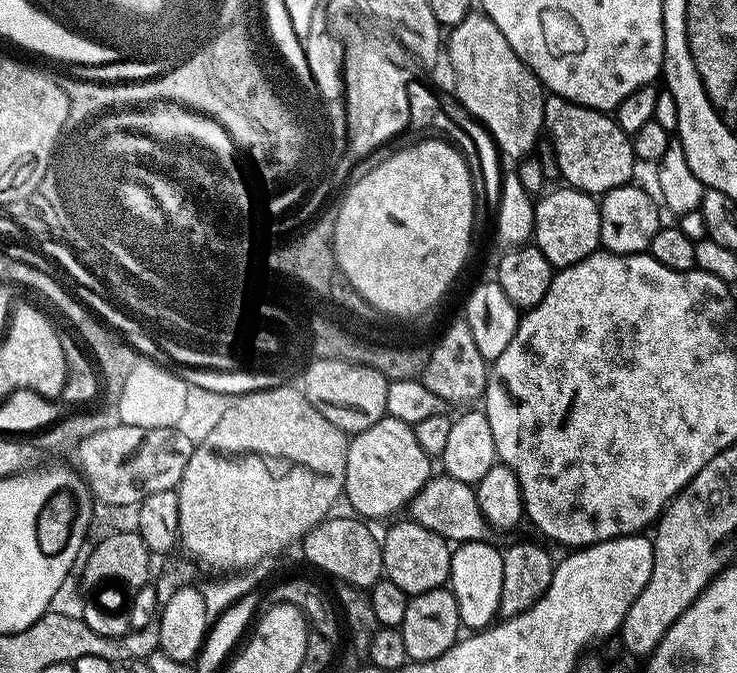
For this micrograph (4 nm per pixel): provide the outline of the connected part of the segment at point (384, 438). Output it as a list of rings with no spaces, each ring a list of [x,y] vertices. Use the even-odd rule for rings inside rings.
[[[385,415],[366,430],[349,439],[346,454],[344,496],[357,517],[369,521],[392,516],[400,507],[411,505],[424,484],[434,475],[433,461],[418,444],[415,427]],[[369,516],[369,517],[368,517]],[[372,519],[372,520],[371,520]]]

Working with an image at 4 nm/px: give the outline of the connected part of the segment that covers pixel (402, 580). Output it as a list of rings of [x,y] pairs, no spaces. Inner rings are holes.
[[[405,518],[401,524],[394,525],[382,536],[380,553],[384,563],[384,576],[394,582],[394,586],[407,592],[409,597],[422,594],[426,590],[445,587],[449,583],[453,554],[449,541],[434,530],[426,530],[426,526],[411,518]]]

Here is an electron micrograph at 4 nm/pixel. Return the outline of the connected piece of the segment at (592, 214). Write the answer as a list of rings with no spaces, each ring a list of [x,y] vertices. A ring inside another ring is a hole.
[[[559,187],[553,192],[545,191],[534,204],[534,243],[542,250],[542,254],[546,254],[556,270],[582,262],[582,258],[601,247],[600,206],[597,197],[591,192],[579,192],[576,188]]]

